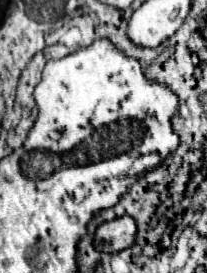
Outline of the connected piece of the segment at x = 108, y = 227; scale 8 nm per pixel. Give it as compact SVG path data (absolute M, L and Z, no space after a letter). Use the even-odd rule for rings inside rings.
M129 216L115 218L111 222L103 222L93 236L93 244L99 252L119 252L125 250L133 244L133 234L135 234L135 222Z

